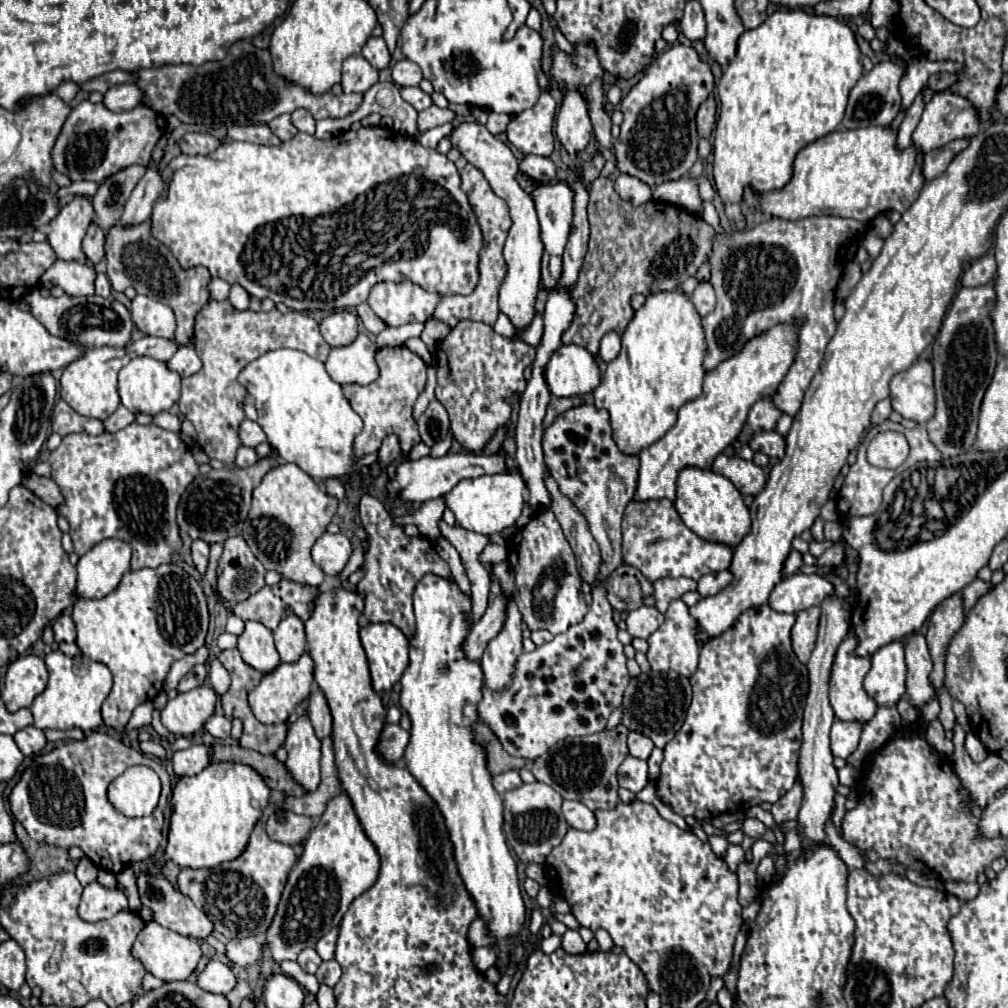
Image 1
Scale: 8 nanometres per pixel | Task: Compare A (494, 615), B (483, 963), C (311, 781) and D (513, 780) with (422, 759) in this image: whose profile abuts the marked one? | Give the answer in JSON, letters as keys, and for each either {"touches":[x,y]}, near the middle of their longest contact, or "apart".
{"A":{"touches":[463,653]},"B":{"touches":[496,955]},"C":"apart","D":{"touches":[495,787]}}

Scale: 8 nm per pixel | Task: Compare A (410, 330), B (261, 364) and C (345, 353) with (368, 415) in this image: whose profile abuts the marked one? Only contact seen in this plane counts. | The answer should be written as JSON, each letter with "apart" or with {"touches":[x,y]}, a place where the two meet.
{"A":{"touches":[391,346]},"B":{"touches":[358,415]},"C":{"touches":[371,381]}}

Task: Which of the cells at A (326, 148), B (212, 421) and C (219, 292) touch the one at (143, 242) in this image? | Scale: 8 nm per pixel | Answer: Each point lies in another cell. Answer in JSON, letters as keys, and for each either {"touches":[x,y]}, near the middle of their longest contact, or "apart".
{"A":{"touches":[173,255]},"B":{"touches":[194,320]},"C":{"touches":[207,289]}}

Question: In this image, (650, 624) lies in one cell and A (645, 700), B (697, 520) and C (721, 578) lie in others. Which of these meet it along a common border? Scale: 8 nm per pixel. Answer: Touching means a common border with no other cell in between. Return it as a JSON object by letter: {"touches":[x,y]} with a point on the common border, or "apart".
{"A":"apart","B":"apart","C":"apart"}

